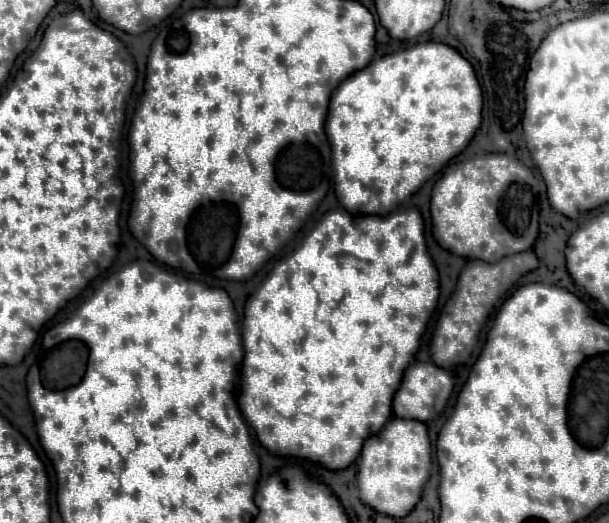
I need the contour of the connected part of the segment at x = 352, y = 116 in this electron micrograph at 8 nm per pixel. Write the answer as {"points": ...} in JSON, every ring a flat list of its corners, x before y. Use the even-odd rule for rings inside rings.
{"points":[[424,41,418,43,406,51,398,51,394,55,382,57,378,61,372,61,368,67,364,67,362,71,356,71,354,75,350,75,348,79,344,79,336,91,332,93,330,99,330,113,326,119,326,135,330,139,332,145,332,161,334,161,334,171,336,171,336,195,342,203,344,209,348,209,354,215,386,215,396,203,402,203,406,197,410,197,412,193,416,193,430,177,434,177,452,157,456,157,460,151,464,151,470,143,470,139,474,137,474,133,478,131,480,123,482,123,482,87,478,83,474,65,464,59,454,47,446,45,446,43,436,43,436,41]]}

